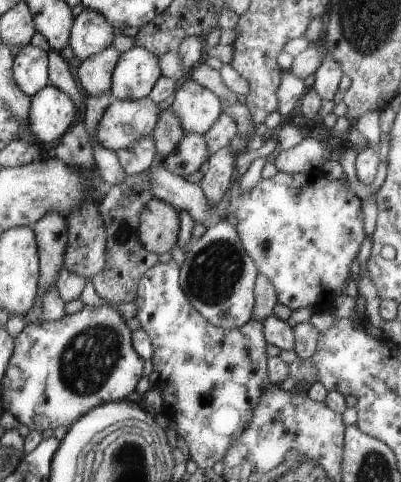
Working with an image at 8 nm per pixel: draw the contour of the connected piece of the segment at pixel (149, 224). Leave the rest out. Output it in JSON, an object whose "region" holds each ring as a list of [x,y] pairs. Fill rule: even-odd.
{"region":[[[151,198],[141,211],[139,241],[147,251],[161,255],[175,247],[180,223],[177,210],[171,204]]]}

